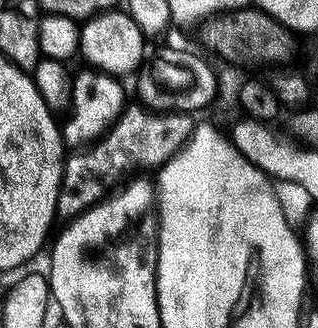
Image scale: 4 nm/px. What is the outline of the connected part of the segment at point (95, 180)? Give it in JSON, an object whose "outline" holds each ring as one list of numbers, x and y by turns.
{"outline":[[141,106,134,107,124,107,123,115,94,146,66,157,63,165,63,184,59,188,57,198,57,213,60,217,80,216,82,212,104,199,109,190,118,189,126,176,131,178,136,174,147,174,150,168,161,169,186,144,191,131,197,127,196,117,191,114,152,114]]}

